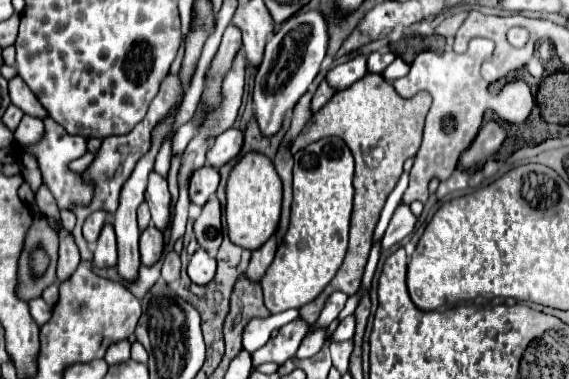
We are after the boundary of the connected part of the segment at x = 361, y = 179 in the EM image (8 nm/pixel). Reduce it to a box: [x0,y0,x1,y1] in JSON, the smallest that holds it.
[292,73,432,325]

